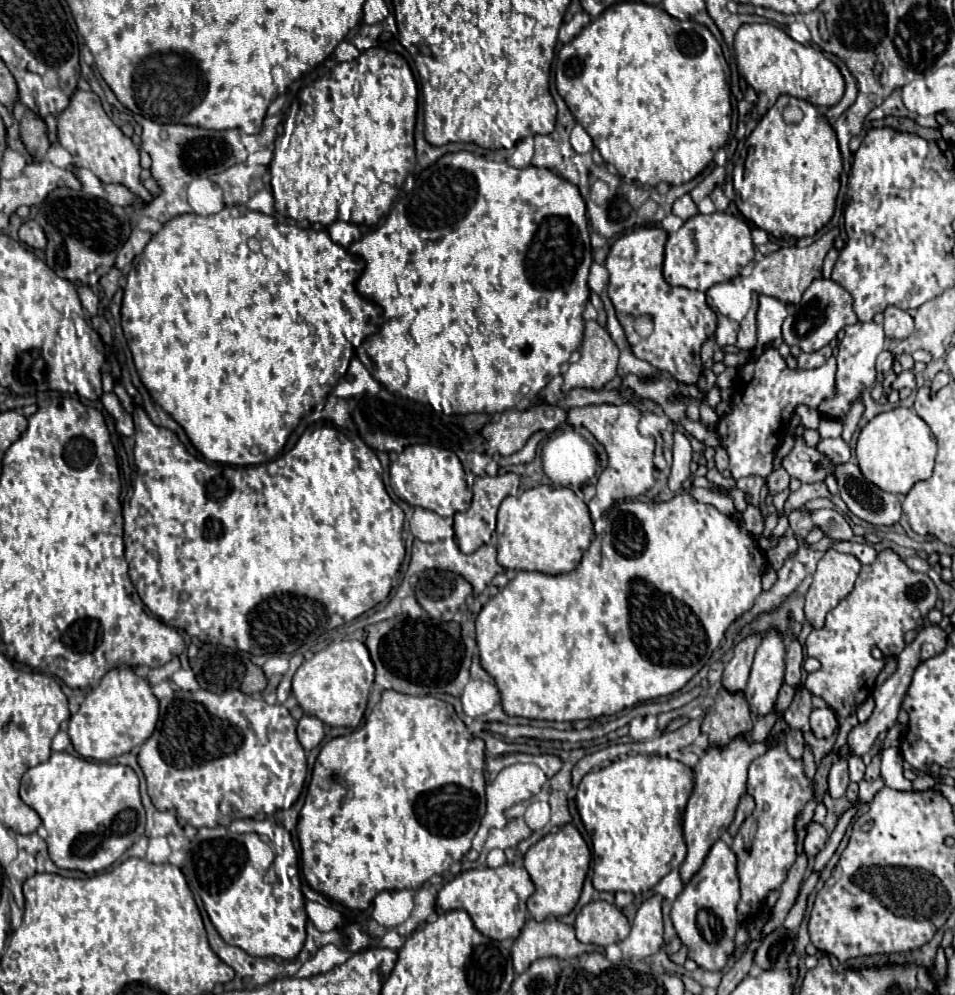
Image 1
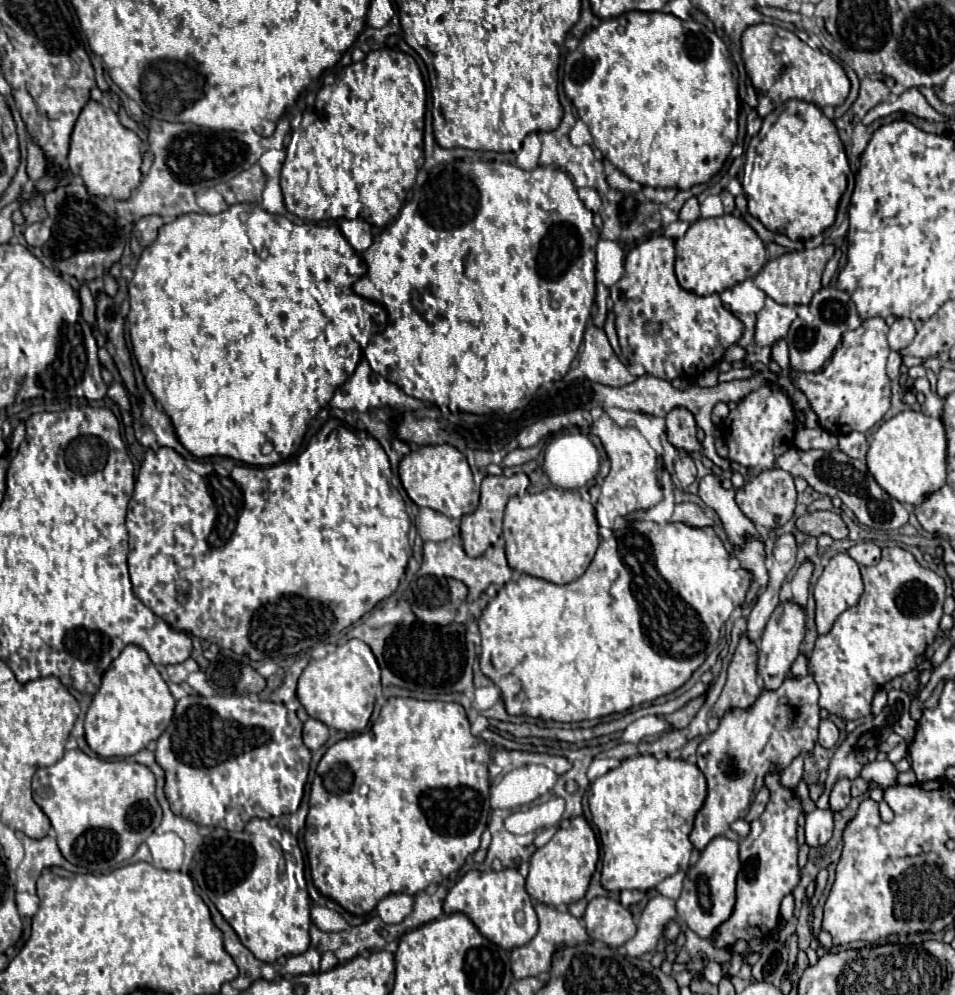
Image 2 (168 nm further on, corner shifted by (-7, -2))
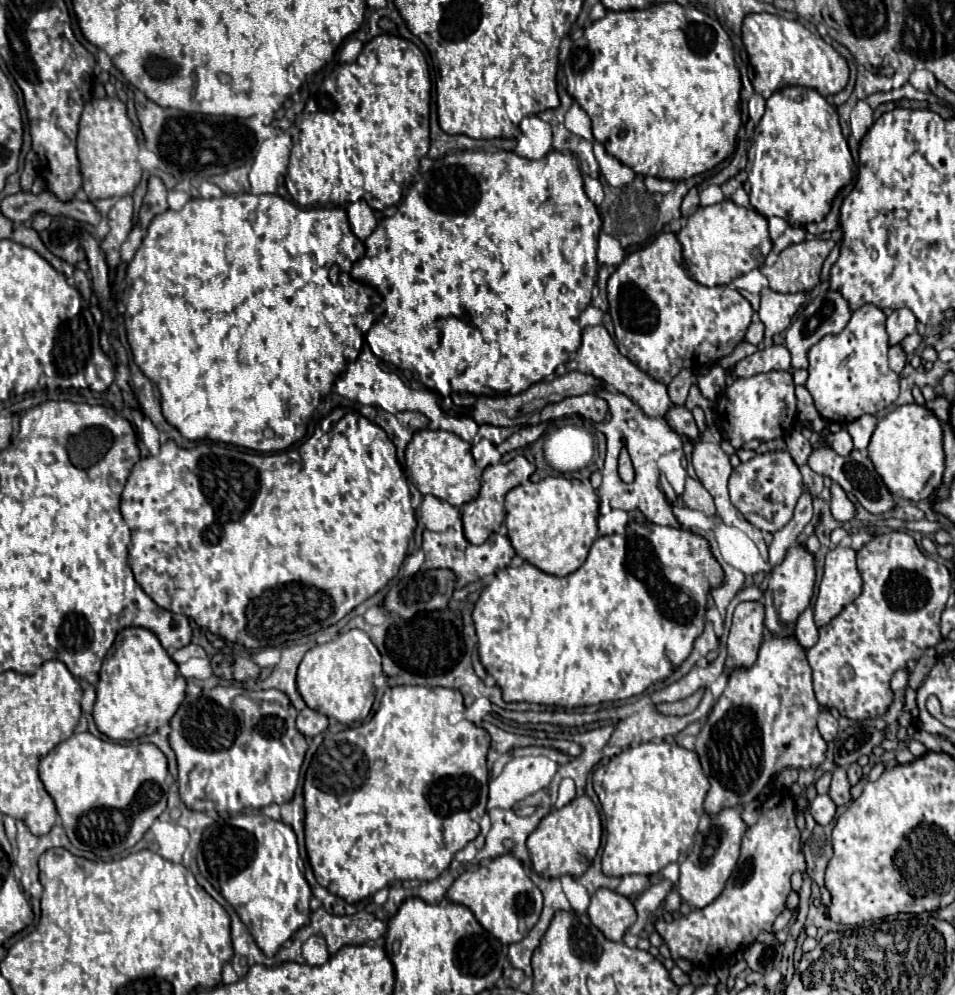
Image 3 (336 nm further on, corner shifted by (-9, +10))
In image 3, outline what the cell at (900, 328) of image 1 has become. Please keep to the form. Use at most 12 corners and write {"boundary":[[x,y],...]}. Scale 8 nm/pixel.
{"boundary":[[896,309],[886,319],[890,345],[916,333],[910,309]]}

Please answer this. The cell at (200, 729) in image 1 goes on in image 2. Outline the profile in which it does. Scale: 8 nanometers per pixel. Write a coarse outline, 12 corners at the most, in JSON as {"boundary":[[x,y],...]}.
{"boundary":[[188,695],[156,741],[164,795],[242,831],[297,811],[310,767],[282,703]]}

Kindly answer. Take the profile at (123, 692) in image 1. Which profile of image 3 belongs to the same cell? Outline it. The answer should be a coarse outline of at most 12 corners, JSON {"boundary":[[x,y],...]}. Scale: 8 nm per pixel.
{"boundary":[[116,635],[94,721],[114,741],[168,723],[186,679],[158,637]]}

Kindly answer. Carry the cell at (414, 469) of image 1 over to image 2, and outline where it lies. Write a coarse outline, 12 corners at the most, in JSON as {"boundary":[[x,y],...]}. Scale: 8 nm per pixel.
{"boundary":[[426,445],[400,461],[418,507],[450,519],[474,513],[480,492],[466,457]]}

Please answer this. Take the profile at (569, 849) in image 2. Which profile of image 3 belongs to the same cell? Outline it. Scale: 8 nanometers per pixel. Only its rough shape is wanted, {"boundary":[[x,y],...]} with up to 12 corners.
{"boundary":[[588,795],[550,811],[528,835],[532,867],[580,877],[602,823]]}

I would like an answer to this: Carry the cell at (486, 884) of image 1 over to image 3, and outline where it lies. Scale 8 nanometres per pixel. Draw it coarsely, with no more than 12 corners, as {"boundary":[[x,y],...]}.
{"boundary":[[504,853],[464,871],[448,899],[506,945],[542,911],[540,889]]}

